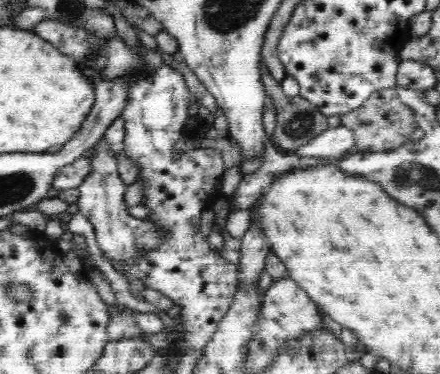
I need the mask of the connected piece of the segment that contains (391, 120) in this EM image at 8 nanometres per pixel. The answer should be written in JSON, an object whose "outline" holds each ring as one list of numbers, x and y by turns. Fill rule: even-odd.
{"outline":[[395,87,373,92,361,107,342,115,342,125,353,130,359,152,387,151,401,147,418,128,413,110,399,100]]}

